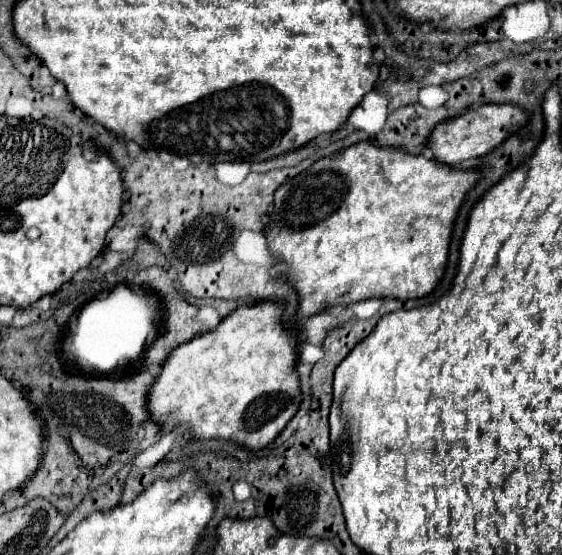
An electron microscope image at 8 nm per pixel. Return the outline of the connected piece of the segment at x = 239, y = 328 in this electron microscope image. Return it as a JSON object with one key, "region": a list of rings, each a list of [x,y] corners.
{"region":[[[263,301],[257,305],[243,305],[239,309],[235,309],[233,313],[229,313],[217,329],[195,337],[183,345],[179,345],[177,349],[173,349],[173,353],[169,353],[169,357],[165,359],[161,373],[155,377],[155,381],[149,385],[149,393],[147,393],[147,411],[151,415],[151,421],[157,423],[161,429],[185,429],[191,441],[211,441],[211,439],[219,439],[219,441],[231,441],[237,443],[243,449],[249,451],[259,451],[263,447],[267,447],[289,423],[289,419],[295,415],[299,403],[301,403],[301,391],[299,391],[299,377],[295,373],[295,363],[297,363],[297,339],[293,333],[289,333],[283,325],[281,325],[281,315],[283,309],[273,303],[273,301]]]}

